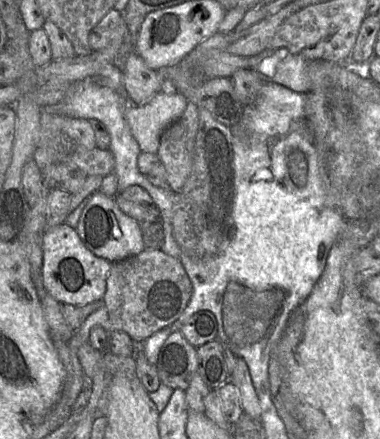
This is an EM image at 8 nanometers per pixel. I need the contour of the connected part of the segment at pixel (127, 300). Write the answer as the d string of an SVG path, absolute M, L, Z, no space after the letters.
M145 249L135 256L111 264L103 297L109 319L104 329L108 334L115 330L124 331L136 344L142 344L155 332L176 322L189 303L191 295L192 283L181 262L161 250Z

